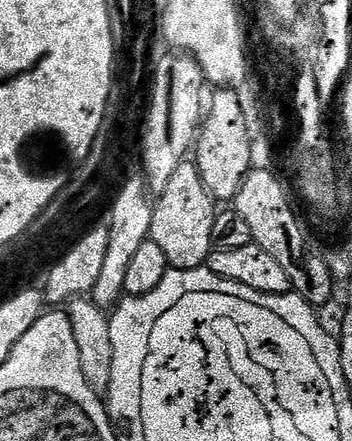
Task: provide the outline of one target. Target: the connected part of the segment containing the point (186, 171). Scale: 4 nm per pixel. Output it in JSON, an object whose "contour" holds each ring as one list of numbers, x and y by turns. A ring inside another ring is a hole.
{"contour":[[184,160,174,172,174,175,171,176,166,189,155,200,152,210,152,236,150,240,158,243,158,248,165,253,171,268,199,269,207,262,209,255,214,251,211,235,213,234,217,214,217,202,213,201,210,191,206,191,206,183,202,183,198,167,191,160]]}

